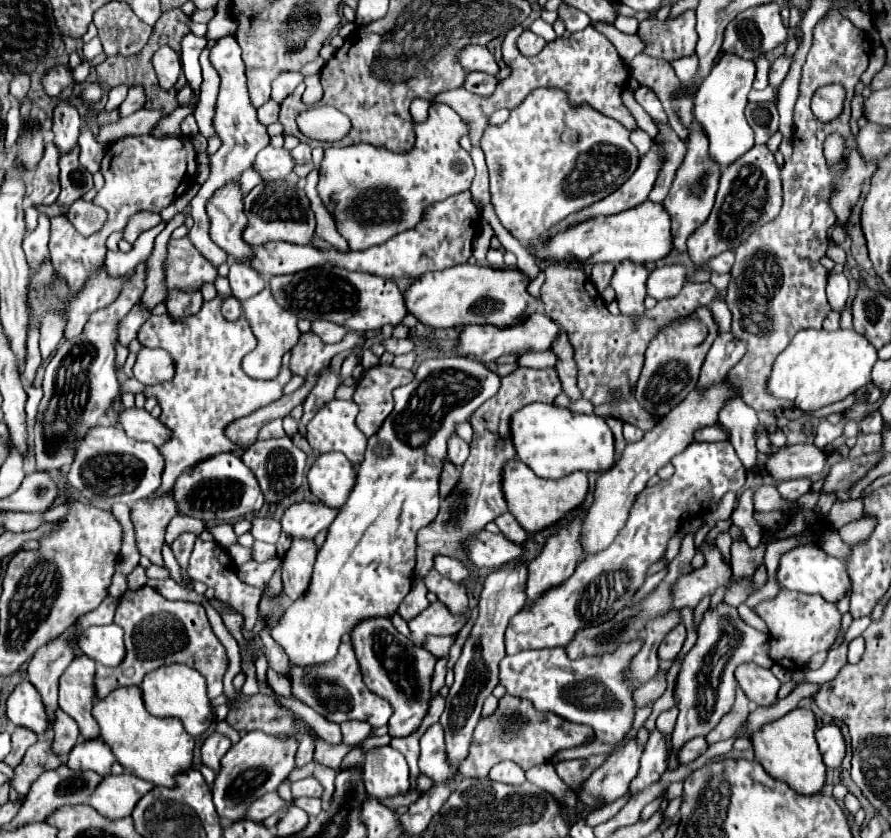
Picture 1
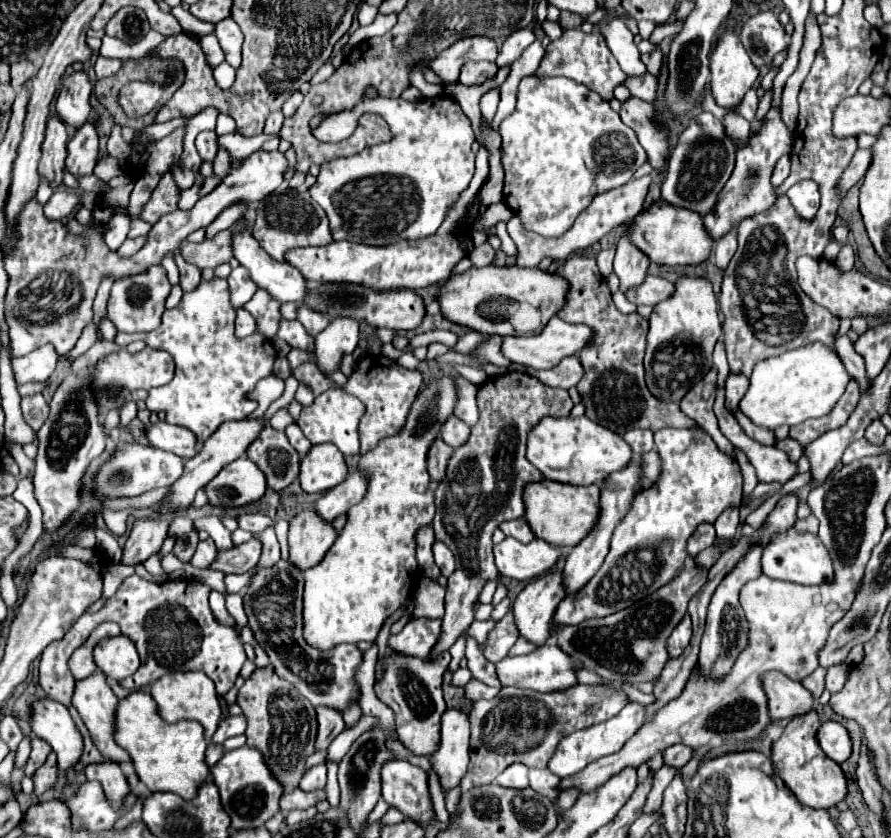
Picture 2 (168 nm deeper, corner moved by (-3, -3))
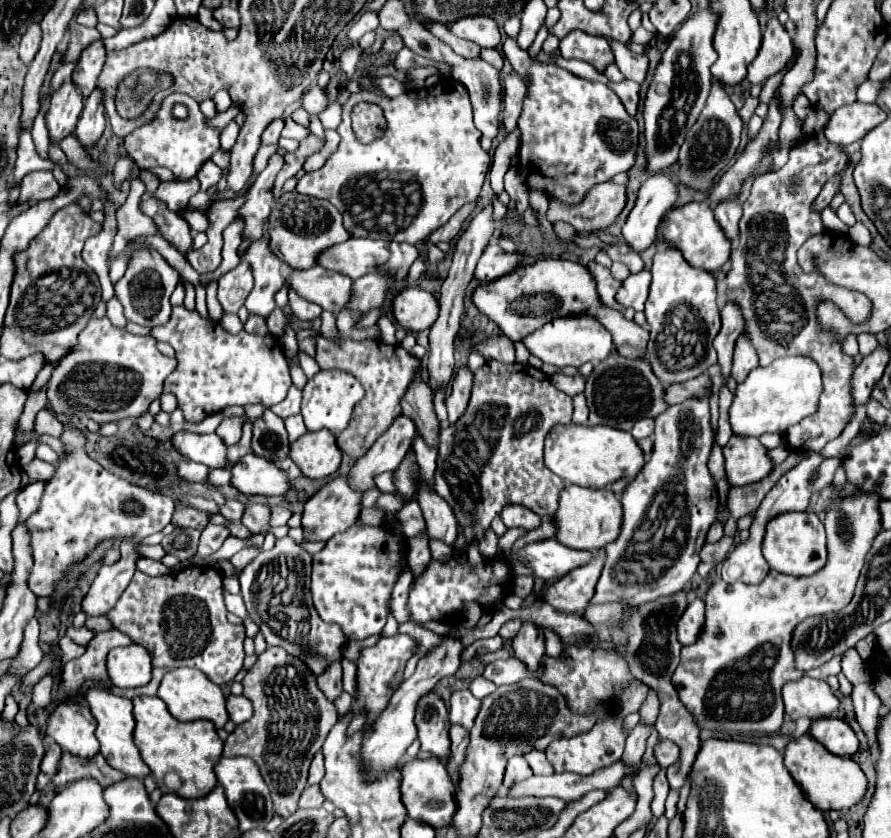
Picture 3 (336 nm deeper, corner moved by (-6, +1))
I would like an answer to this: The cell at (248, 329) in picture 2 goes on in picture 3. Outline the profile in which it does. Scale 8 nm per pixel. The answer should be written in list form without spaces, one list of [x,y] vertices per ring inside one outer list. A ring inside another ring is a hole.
[[[249,316],[247,322],[245,322],[245,326],[243,326],[243,330],[249,332],[249,334],[261,334],[261,336],[265,336],[267,334],[267,322],[265,322],[265,318]]]

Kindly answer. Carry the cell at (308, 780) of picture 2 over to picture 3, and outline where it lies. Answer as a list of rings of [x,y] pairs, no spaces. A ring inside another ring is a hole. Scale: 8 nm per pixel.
[[[317,752],[313,762],[311,762],[311,768],[309,768],[309,784],[319,784],[321,778],[325,776],[325,768],[323,768],[323,754]]]

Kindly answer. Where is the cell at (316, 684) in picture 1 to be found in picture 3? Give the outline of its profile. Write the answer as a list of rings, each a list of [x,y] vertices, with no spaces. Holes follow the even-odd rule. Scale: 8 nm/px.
[[[291,538],[277,540],[273,550],[261,552],[251,564],[247,564],[239,576],[241,596],[253,622],[257,622],[267,644],[283,648],[293,658],[299,658],[313,676],[321,676],[333,662],[343,660],[345,634],[339,626],[327,626],[321,622],[311,602],[311,554],[299,548]]]

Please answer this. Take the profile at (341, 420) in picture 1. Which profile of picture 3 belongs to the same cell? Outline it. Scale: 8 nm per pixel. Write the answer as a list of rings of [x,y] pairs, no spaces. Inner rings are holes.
[[[321,370],[315,378],[311,378],[307,382],[307,386],[303,388],[303,404],[301,404],[301,414],[305,418],[305,426],[307,430],[315,432],[321,428],[327,428],[331,434],[339,436],[351,420],[353,408],[355,404],[363,398],[365,390],[363,386],[347,372],[339,372],[339,370]]]

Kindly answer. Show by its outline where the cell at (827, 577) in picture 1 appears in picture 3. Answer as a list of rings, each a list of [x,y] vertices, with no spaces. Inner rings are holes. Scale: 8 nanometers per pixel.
[[[785,512],[767,524],[763,540],[763,556],[771,570],[781,574],[805,576],[815,574],[827,564],[827,544],[823,522],[813,512]]]

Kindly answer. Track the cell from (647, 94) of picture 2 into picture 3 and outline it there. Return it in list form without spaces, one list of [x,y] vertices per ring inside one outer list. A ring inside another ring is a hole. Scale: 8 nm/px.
[[[611,40],[611,50],[615,54],[615,64],[619,66],[621,74],[627,80],[633,80],[637,84],[643,84],[645,76],[647,76],[647,68],[649,68],[649,58],[645,54],[635,54],[631,52],[625,44]]]

